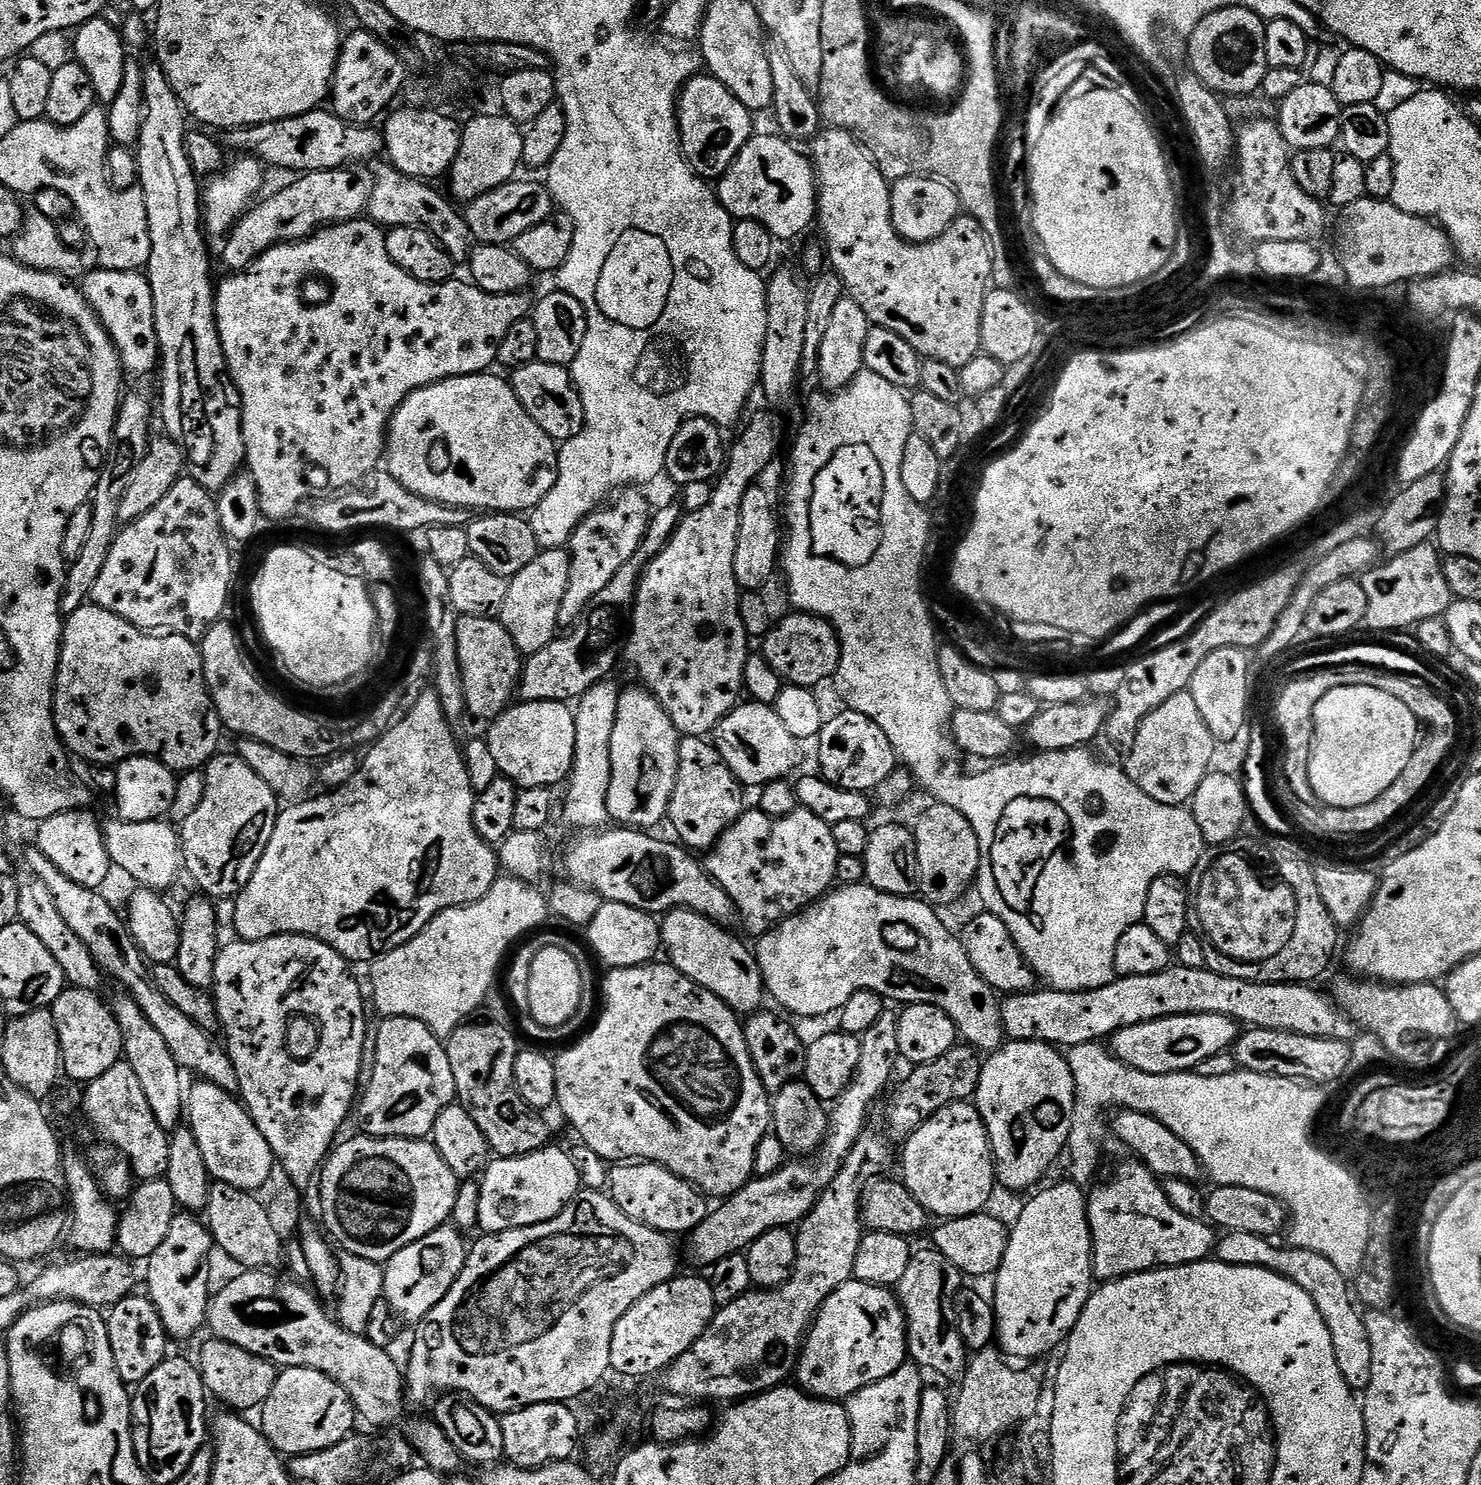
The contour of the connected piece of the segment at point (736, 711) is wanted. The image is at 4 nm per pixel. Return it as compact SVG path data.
M737 704L717 726L714 743L718 754L722 754L722 762L730 766L734 778L748 790L759 790L765 784L791 777L791 772L800 764L801 741L796 740L794 734L787 732L786 726L778 719L775 707L771 704Z

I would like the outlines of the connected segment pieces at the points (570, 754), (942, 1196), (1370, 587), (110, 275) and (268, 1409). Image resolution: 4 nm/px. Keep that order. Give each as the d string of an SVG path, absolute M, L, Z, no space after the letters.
M523 701L513 703L498 719L491 721L492 728L486 733L486 739L494 759L498 762L501 777L513 780L517 789L550 788L563 785L572 775L574 762L574 712L567 703L558 701Z
M961 1102L938 1110L938 1114L934 1114L926 1123L918 1126L918 1130L914 1130L912 1135L903 1141L903 1144L904 1176L902 1175L902 1183L933 1217L972 1216L989 1207L987 1204L992 1196L992 1187L997 1187L998 1184L996 1161L992 1159L992 1143L988 1140L988 1131L975 1103Z
M1432 542L1414 546L1414 550L1385 559L1379 566L1369 568L1363 573L1362 583L1368 603L1364 615L1367 627L1377 628L1380 632L1388 632L1391 628L1411 629L1424 619L1443 617L1454 599L1444 577L1441 553Z
M97 267L96 272L85 271L82 279L82 291L86 302L94 310L94 314L108 331L108 337L120 356L120 367L129 377L144 376L147 372L155 373L160 359L158 334L154 330L154 298L148 285L148 277L143 271L127 272L126 270L110 270Z
M286 1368L277 1375L274 1382L274 1390L270 1390L270 1398L259 1409L258 1427L263 1432L264 1437L272 1443L273 1448L285 1457L305 1456L311 1452L321 1452L338 1442L347 1440L353 1435L355 1424L358 1424L356 1407L352 1405L350 1394L334 1382L334 1378L326 1378L318 1370L309 1368Z

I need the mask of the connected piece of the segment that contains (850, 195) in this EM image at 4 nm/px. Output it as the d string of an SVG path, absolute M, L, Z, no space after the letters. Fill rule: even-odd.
M828 126L815 136L811 141L810 147L812 147L810 159L816 170L816 182L818 185L818 195L816 197L818 228L820 224L821 230L824 231L822 244L826 249L827 263L830 265L831 271L842 278L845 293L855 304L862 306L862 310L875 327L885 328L902 338L906 338L906 342L910 342L910 346L914 346L914 350L919 352L921 357L937 360L938 362L946 362L950 366L959 369L966 367L975 356L979 356L982 352L980 347L982 306L984 305L984 299L988 297L990 285L992 284L992 245L989 244L982 226L972 216L961 214L938 238L934 238L925 244L911 244L909 240L904 240L897 234L896 228L892 224L892 190L889 181L884 179L883 174L880 172L880 167L872 161L872 157L868 155L860 141L855 140L851 134L843 132L840 128Z

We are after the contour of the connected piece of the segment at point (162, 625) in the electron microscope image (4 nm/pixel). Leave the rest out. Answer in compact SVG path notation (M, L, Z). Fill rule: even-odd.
M181 476L154 510L146 510L146 514L117 531L106 566L102 566L98 582L94 582L91 603L102 606L102 610L110 610L110 614L118 614L118 618L146 632L184 636L193 642L203 640L208 627L223 617L220 615L228 604L228 591L232 588L234 549L223 534L216 502L217 497L198 486L191 476Z

